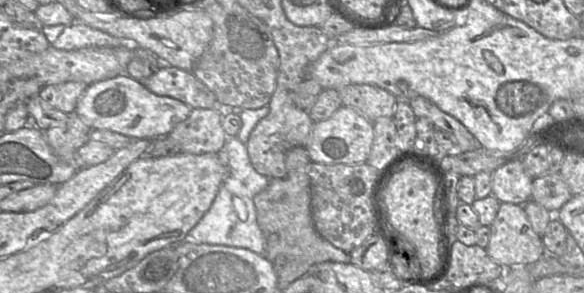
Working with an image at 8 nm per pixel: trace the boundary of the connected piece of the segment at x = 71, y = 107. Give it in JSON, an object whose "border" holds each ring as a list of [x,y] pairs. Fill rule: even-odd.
{"border":[[[70,81],[48,85],[40,89],[39,97],[52,107],[65,113],[75,111],[78,100],[89,85],[82,81]]]}

